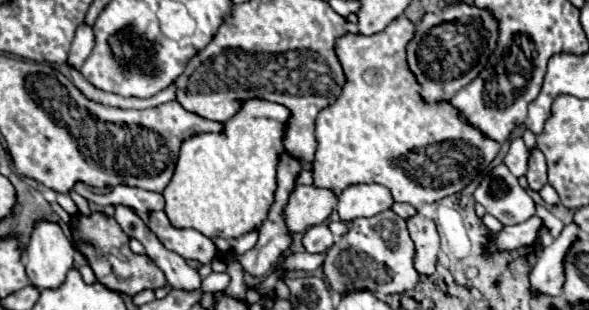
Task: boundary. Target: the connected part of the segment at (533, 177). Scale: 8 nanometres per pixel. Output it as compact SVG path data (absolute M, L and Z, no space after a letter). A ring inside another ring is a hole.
M540 150L530 152L530 164L528 164L528 186L534 192L540 192L542 186L546 184L546 160Z

